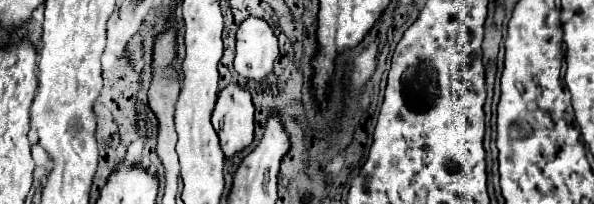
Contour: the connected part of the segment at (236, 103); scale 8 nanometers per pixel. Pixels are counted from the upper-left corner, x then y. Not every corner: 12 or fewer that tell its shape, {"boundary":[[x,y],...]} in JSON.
{"boundary":[[219,91],[213,127],[227,159],[255,137],[251,95]]}

